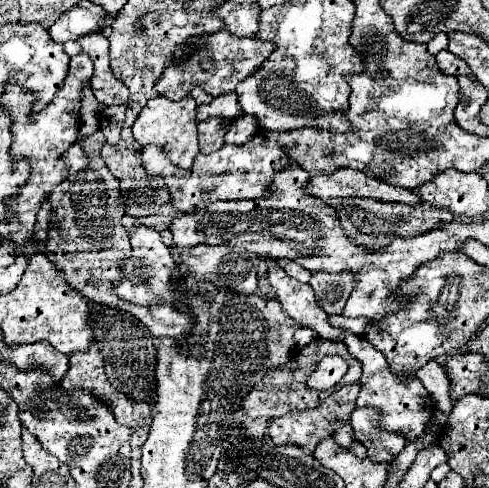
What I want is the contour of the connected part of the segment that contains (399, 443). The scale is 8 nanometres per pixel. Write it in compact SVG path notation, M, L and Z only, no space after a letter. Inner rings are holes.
M355 408L355 412L351 414L351 428L355 440L359 440L367 448L367 456L373 462L389 464L405 448L405 438L395 432L379 432L379 418L379 412L373 408Z

